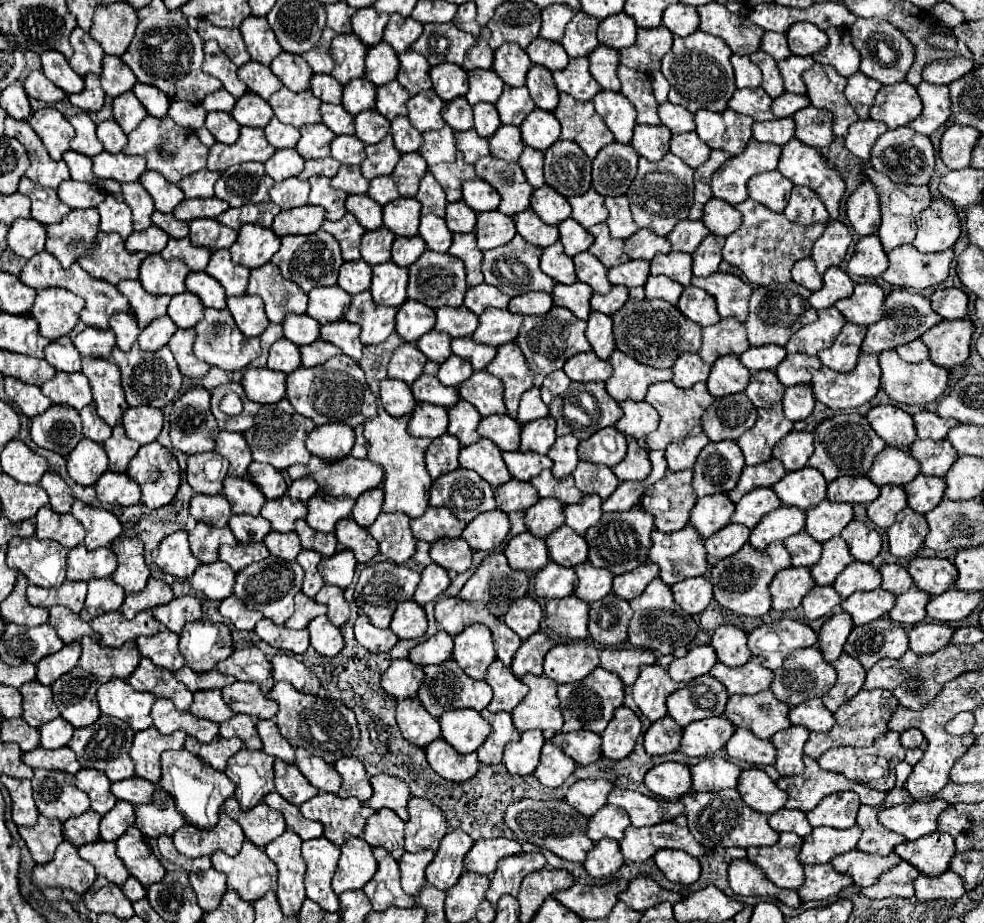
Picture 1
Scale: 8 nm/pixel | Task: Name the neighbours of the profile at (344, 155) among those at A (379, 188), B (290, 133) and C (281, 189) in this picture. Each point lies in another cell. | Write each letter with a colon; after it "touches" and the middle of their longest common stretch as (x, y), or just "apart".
A: apart
B: apart
C: apart

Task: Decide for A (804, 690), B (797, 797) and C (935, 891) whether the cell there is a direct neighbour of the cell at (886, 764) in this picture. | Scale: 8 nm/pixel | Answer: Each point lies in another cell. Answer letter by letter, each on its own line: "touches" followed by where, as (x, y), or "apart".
A: apart
B: touches (849, 778)
C: apart

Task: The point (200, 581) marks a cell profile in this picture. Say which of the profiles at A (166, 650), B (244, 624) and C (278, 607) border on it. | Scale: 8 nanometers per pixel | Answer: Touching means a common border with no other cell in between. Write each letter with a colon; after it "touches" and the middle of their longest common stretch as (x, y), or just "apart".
A: apart
B: touches (225, 598)
C: touches (234, 583)

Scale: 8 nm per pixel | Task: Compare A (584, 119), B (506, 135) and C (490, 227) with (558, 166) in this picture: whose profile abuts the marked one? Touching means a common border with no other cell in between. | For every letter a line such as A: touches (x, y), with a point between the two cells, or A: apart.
A: touches (578, 145)
B: apart
C: apart

